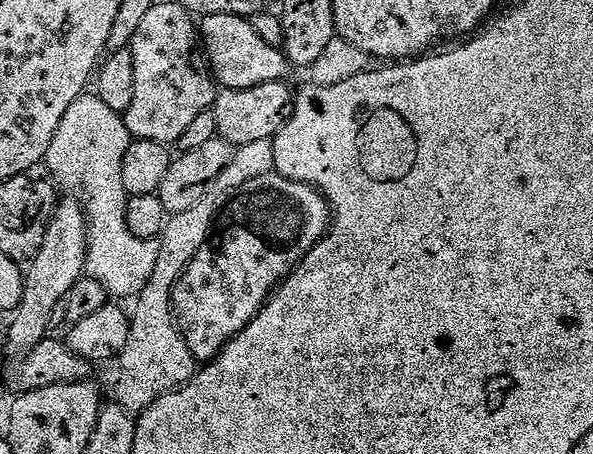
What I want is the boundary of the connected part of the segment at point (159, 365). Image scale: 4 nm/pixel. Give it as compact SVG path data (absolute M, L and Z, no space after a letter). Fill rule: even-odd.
M261 141L239 145L234 150L232 163L216 175L216 179L206 189L206 193L188 211L173 214L162 228L162 235L156 255L156 267L152 267L152 275L133 302L134 313L129 314L130 330L128 343L124 343L124 351L116 358L118 365L118 397L117 404L126 408L131 415L141 415L156 399L168 395L173 389L188 384L196 372L196 362L192 351L188 351L188 343L183 339L174 316L174 285L184 275L188 263L204 247L212 236L212 226L216 221L218 200L229 198L231 194L252 179L265 173L275 172L274 141Z

